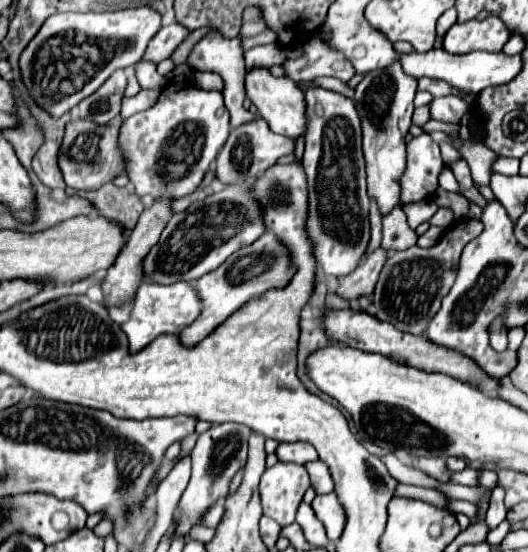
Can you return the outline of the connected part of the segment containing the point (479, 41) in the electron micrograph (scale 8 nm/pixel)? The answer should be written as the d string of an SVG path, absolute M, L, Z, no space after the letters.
M491 16L485 20L457 22L449 28L443 38L443 48L449 54L469 54L475 50L501 52L505 42L511 38L511 30L501 22L501 18Z

